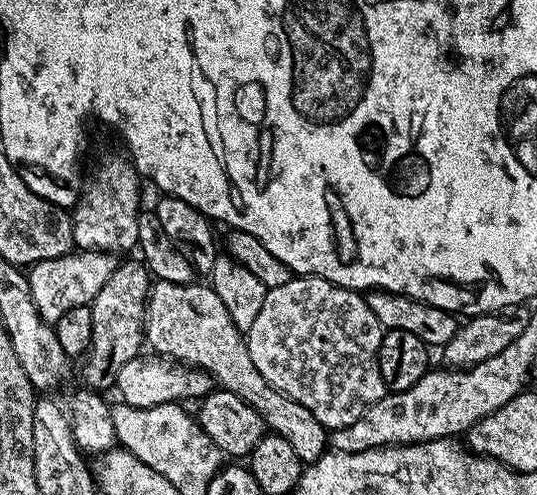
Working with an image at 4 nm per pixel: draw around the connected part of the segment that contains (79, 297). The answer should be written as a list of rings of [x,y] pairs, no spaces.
[[[75,249],[68,255],[32,263],[26,272],[27,284],[39,316],[54,325],[69,309],[86,307],[101,293],[105,281],[113,277],[117,259],[109,251],[81,251]]]

